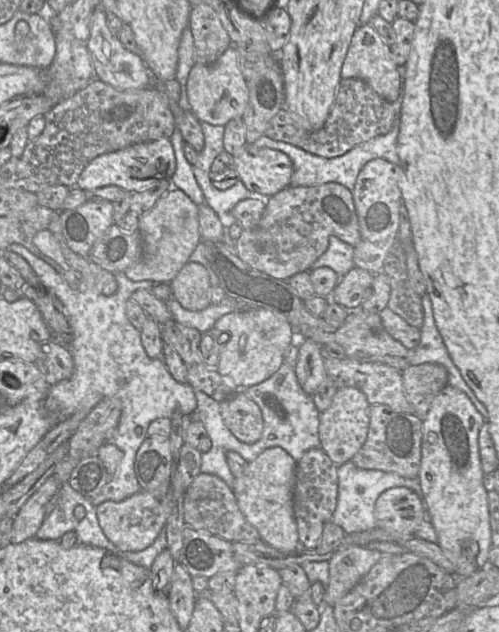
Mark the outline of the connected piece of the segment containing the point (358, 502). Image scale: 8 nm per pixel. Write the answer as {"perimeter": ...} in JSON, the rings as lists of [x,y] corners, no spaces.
{"perimeter":[[[352,461],[337,465],[338,496],[331,522],[340,526],[346,534],[371,530],[377,527],[374,515],[377,498],[384,491],[395,487],[406,487],[420,497],[422,495],[418,479],[410,479],[395,473],[358,468]]]}

